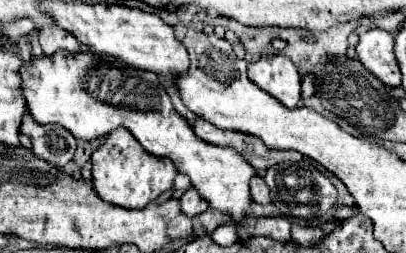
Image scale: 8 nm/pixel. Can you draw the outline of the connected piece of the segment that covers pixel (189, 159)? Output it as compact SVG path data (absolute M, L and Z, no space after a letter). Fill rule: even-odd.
M70 51L36 57L26 69L20 69L20 77L26 109L38 123L62 125L84 141L106 137L116 127L126 127L148 153L168 157L180 173L188 175L212 209L226 211L232 217L246 217L252 203L248 183L258 171L234 149L210 145L194 135L192 125L176 113L166 93L168 81L164 77L104 63L94 53Z

